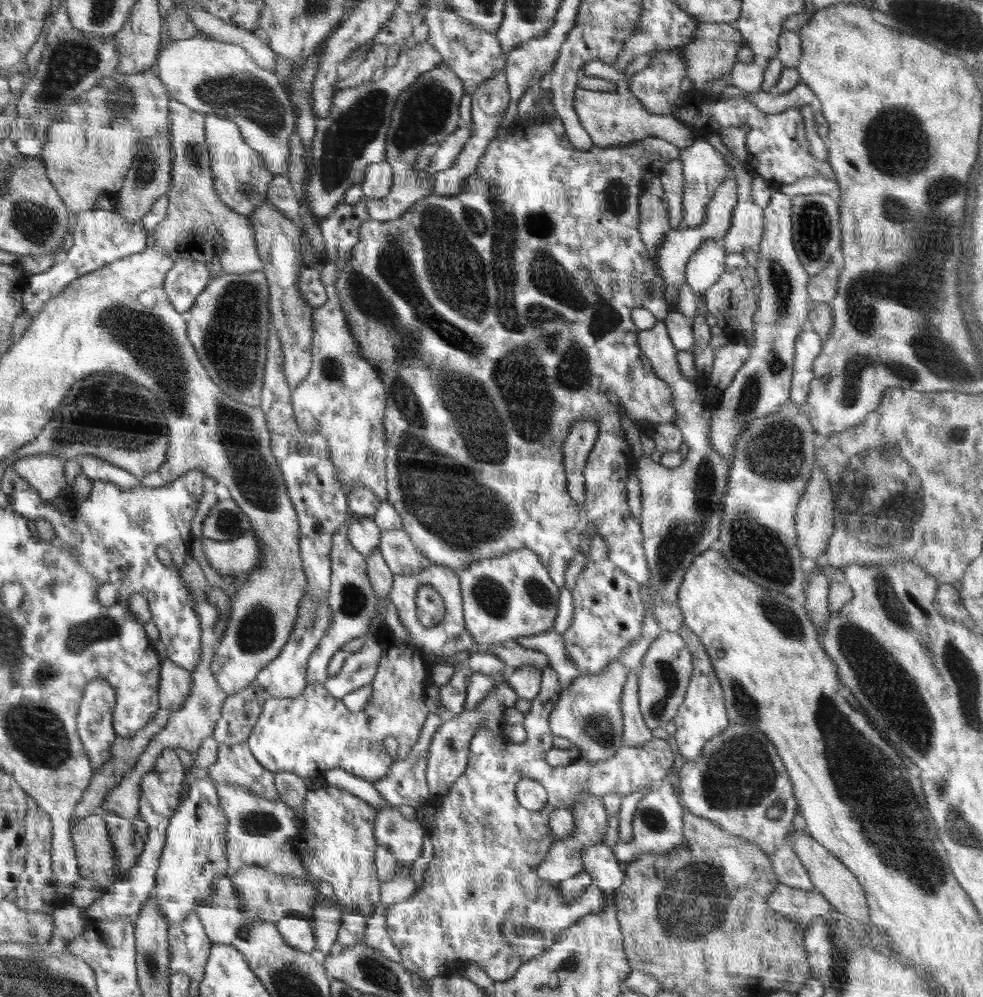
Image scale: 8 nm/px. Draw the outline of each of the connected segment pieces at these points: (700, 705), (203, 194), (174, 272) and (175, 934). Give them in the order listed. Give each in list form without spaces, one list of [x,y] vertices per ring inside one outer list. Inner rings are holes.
[[[682,625],[677,633],[682,637],[691,652],[693,673],[686,689],[683,705],[679,707],[676,716],[673,718],[676,725],[676,732],[673,737],[678,744],[680,756],[685,760],[694,761],[695,758],[699,757],[706,741],[726,730],[731,722],[727,715],[723,688],[712,668],[705,646],[686,625]]]
[[[169,97],[168,108],[173,153],[172,182],[166,216],[154,230],[155,246],[169,253],[180,241],[187,241],[186,238],[196,233],[208,233],[215,239],[215,258],[227,273],[242,275],[262,270],[264,266],[256,250],[254,229],[249,218],[230,210],[216,194],[208,145],[205,142],[205,114],[188,108],[172,97]]]
[[[187,256],[174,263],[166,273],[163,289],[176,312],[190,310],[196,297],[208,286],[211,274],[203,262],[196,262]]]
[[[190,914],[180,926],[168,926],[167,932],[170,975],[183,973],[192,981],[202,981],[212,942],[197,915]]]

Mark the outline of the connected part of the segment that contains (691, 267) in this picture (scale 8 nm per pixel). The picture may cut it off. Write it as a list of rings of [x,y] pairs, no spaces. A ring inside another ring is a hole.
[[[715,240],[704,241],[687,263],[687,283],[692,292],[700,296],[708,290],[724,272],[726,249]]]

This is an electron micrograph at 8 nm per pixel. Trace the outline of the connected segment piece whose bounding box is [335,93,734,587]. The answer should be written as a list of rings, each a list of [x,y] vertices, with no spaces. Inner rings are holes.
[[[549,93],[539,101],[539,108],[532,119],[533,122],[529,122],[519,116],[512,125],[511,135],[490,141],[477,166],[477,172],[469,176],[460,194],[432,194],[416,201],[399,219],[368,219],[364,222],[360,227],[359,241],[351,247],[349,259],[340,267],[340,274],[337,274],[335,285],[349,329],[359,346],[359,353],[376,369],[386,392],[383,418],[386,436],[386,501],[400,515],[403,529],[409,534],[413,545],[434,566],[442,566],[458,573],[479,560],[492,559],[512,550],[530,549],[540,558],[552,582],[560,587],[565,584],[565,573],[572,559],[581,552],[581,537],[589,534],[592,538],[603,539],[608,547],[607,559],[620,571],[624,571],[638,584],[646,586],[649,573],[641,524],[632,516],[626,502],[627,476],[636,462],[632,449],[625,440],[619,408],[624,408],[624,414],[636,422],[636,425],[640,425],[642,432],[652,431],[658,424],[674,425],[671,386],[654,374],[648,357],[640,350],[637,341],[640,330],[632,322],[630,313],[634,308],[647,307],[658,321],[663,321],[669,312],[678,311],[678,303],[665,302],[664,282],[657,278],[653,262],[642,242],[639,232],[639,196],[644,192],[647,179],[659,176],[667,162],[678,158],[684,175],[683,224],[702,225],[706,222],[706,209],[715,188],[734,172],[724,155],[703,137],[696,137],[690,146],[680,150],[658,137],[648,137],[623,146],[601,148],[593,145],[590,150],[576,150],[568,140],[562,121],[554,112]],[[586,416],[598,421],[598,440],[584,465],[586,504],[578,505],[569,496],[562,443],[566,441],[572,425]]]

